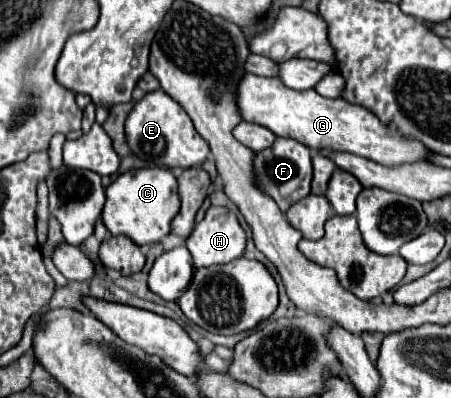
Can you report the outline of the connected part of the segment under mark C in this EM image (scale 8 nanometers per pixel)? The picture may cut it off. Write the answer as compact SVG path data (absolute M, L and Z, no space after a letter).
M143 168L119 174L107 190L107 202L103 208L103 224L113 236L127 236L135 244L155 244L171 230L171 220L179 212L177 178L167 168Z

